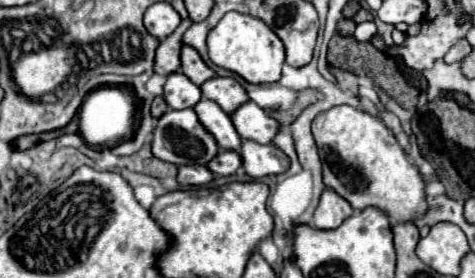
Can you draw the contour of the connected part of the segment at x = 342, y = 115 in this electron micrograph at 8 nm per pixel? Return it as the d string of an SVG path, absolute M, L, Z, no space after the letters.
M338 105L338 107L332 107L324 113L320 113L312 121L312 133L314 133L316 145L320 151L320 159L324 165L324 185L328 189L336 191L340 197L344 197L352 205L352 209L362 211L366 207L378 207L378 209L386 211L394 223L408 223L408 221L412 221L412 217L420 219L430 209L428 199L426 199L424 177L406 159L404 149L400 147L396 137L390 133L390 129L382 121L370 117L368 113L362 113L356 107Z

